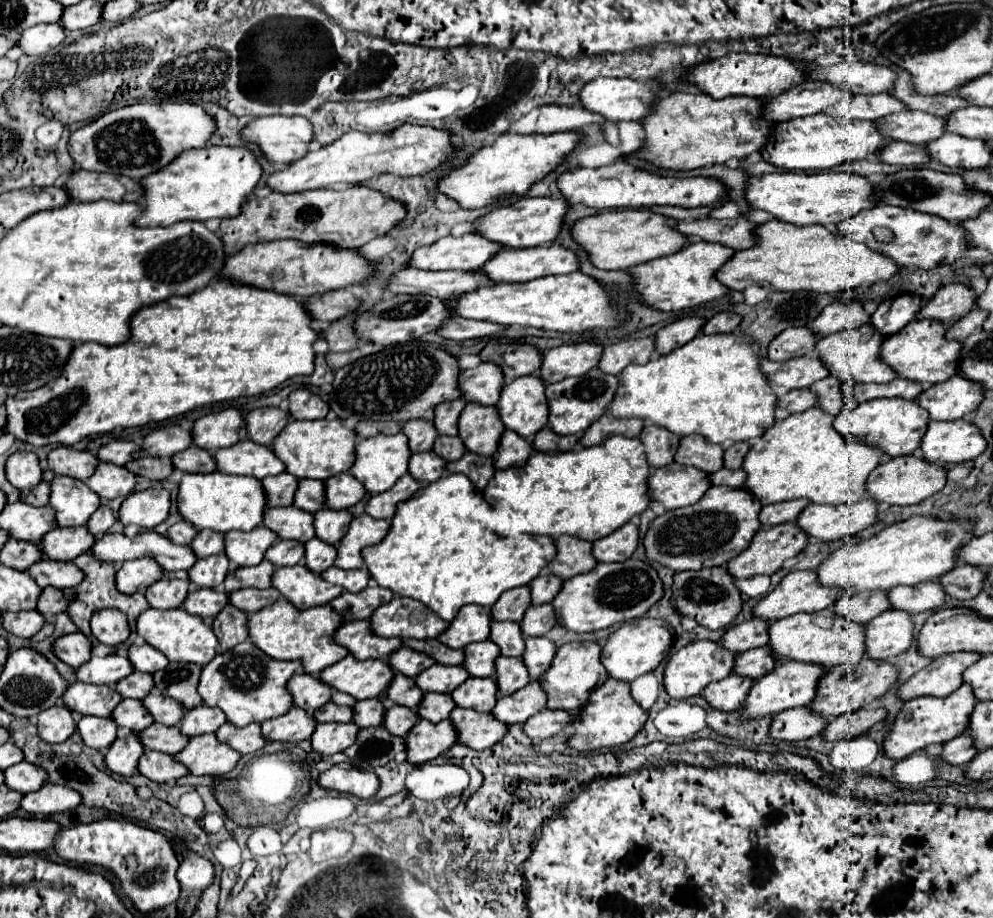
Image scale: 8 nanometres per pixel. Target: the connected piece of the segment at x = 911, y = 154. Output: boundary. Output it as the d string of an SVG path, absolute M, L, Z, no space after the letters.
M889 141L887 147L883 147L877 153L877 159L881 163L909 167L909 165L927 163L929 161L929 155L925 153L923 145L911 145L911 143L903 143L903 141Z

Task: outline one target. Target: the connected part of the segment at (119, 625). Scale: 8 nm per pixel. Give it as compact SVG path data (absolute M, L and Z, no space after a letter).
M103 609L95 613L91 619L91 631L101 643L111 647L125 643L131 633L127 619L117 609Z

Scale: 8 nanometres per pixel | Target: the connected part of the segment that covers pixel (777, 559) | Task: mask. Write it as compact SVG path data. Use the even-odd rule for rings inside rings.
M781 523L781 525L775 525L771 529L761 529L751 545L739 553L735 559L729 561L727 565L727 571L735 577L735 579L741 579L741 577L753 577L757 573L765 573L765 575L773 575L775 571L779 571L783 567L783 563L795 555L799 555L805 547L809 545L809 535L803 533L803 529L797 527L797 523Z

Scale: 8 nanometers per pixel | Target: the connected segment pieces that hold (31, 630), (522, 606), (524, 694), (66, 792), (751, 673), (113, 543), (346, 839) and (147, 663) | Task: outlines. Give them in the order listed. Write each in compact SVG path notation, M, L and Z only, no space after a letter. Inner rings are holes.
M33 609L33 611L17 611L17 613L3 613L1 625L7 631L11 631L11 633L15 633L19 637L31 639L33 635L37 635L43 629L45 617L37 609Z
M531 587L509 589L491 609L493 621L523 621L523 613L531 607Z
M531 681L519 693L511 693L511 697L499 697L491 713L499 721L513 725L527 721L545 707L547 707L547 693L543 693L543 685L539 685L539 681Z
M43 785L43 789L35 793L27 793L21 801L21 809L31 815L49 815L75 809L83 799L73 789L65 785Z
M765 645L765 647L759 647L759 649L739 653L733 673L745 675L745 677L751 677L751 679L757 681L763 675L771 673L773 667L775 667L775 657L771 657L771 653L767 653L767 645Z
M143 531L135 537L127 537L123 533L107 533L93 545L91 551L97 559L111 563L123 563L149 555L155 557L155 561L159 561L165 571L187 571L197 561L195 553L191 553L187 545L175 545L157 531Z
M325 829L325 831L315 831L311 835L311 859L313 861L323 861L331 857L341 857L349 851L351 847L351 833L339 831L339 829Z
M131 645L129 647L129 661L133 663L135 671L145 671L145 673L155 673L159 669L165 669L169 665L167 657L159 653L159 649L151 645Z

